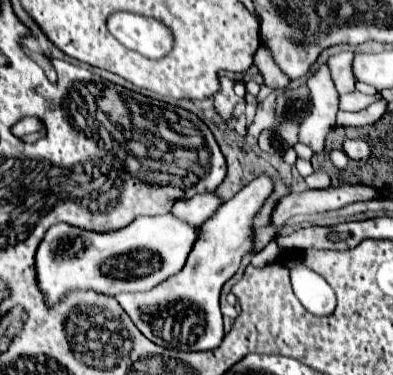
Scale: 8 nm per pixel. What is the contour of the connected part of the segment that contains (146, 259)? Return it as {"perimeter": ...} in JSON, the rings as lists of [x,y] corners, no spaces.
{"perimeter":[[[171,215],[137,217],[127,227],[121,227],[117,231],[105,231],[105,233],[85,231],[69,223],[55,223],[53,227],[49,227],[49,231],[45,233],[43,241],[37,247],[37,255],[35,255],[37,287],[41,287],[41,293],[45,295],[45,303],[49,303],[49,307],[59,303],[69,291],[91,289],[109,297],[115,297],[121,291],[147,291],[183,269],[187,255],[193,247],[193,241],[195,241],[195,227]]]}

